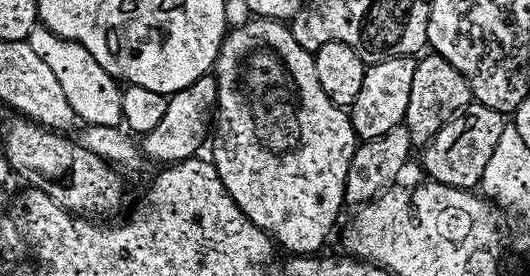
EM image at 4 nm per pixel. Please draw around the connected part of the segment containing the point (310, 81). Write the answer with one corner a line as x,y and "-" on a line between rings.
252,17
246,25
239,28
231,27
227,30
226,38
222,41
222,47
218,51
218,60
214,62
212,74
218,80
218,105
216,108
216,126
212,131
212,143
214,139
214,155
212,162
218,171
220,181
224,189
236,201
236,205
243,213
255,223
261,231
269,233
271,239
279,248
287,247
290,253
318,253
326,243
334,222
338,219
342,207
346,203
346,178
348,177
348,165
354,156
356,136
354,127
350,124
349,114
343,108
338,107
320,89
320,81
316,81
316,65
314,56
297,43
296,37
292,37
289,26
277,19
264,19

